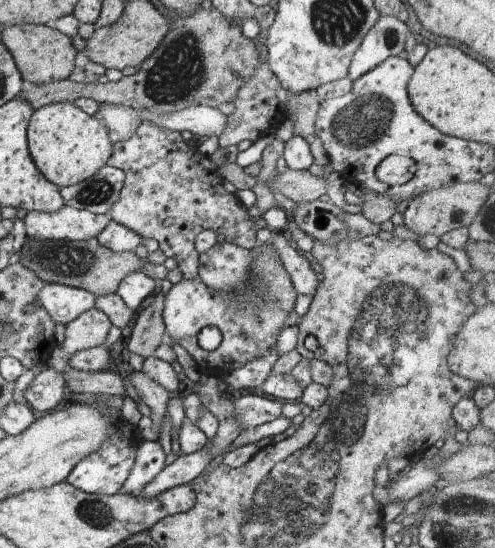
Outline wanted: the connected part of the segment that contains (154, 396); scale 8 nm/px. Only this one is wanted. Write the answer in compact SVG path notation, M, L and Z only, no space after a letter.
M134 370L127 378L137 390L139 398L143 400L152 410L152 428L161 433L162 420L166 414L166 404L173 396L166 388L162 388L158 382L148 378L142 370Z

